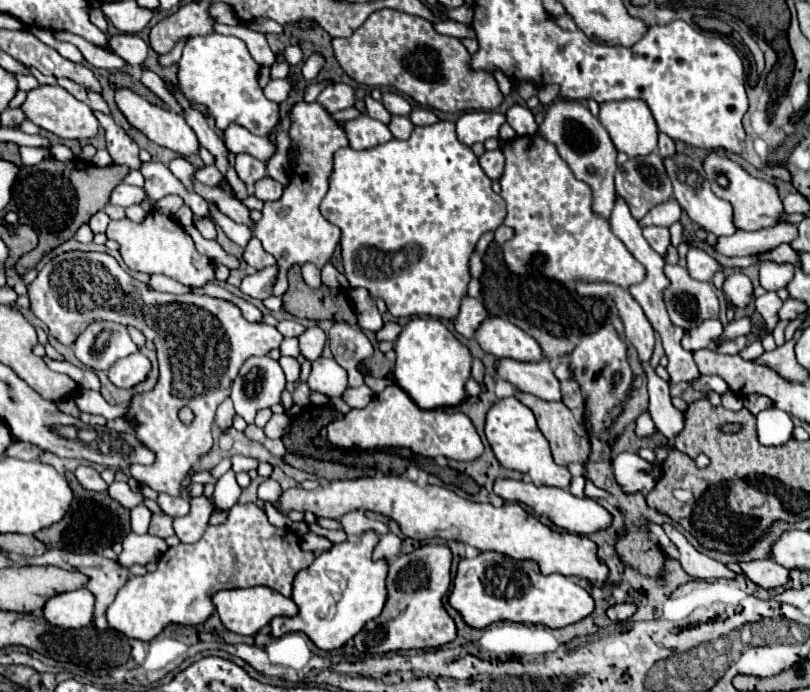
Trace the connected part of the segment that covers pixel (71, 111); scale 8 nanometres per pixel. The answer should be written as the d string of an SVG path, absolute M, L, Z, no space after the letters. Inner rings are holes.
M40 85L32 91L28 91L28 97L26 97L26 101L22 103L20 109L24 111L24 115L32 123L36 123L38 127L58 135L60 139L90 139L98 131L98 121L96 121L92 109L86 103L74 99L60 85Z

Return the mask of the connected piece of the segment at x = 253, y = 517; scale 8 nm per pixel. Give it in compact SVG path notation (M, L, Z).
M236 503L230 509L228 521L216 527L208 527L206 533L198 543L180 543L170 547L160 559L158 569L154 573L146 573L144 577L130 577L128 583L116 593L116 599L106 611L108 625L130 639L152 641L156 635L162 633L168 625L200 625L204 623L212 611L212 595L222 589L236 589L236 587L256 587L264 585L270 587L284 597L290 597L292 579L300 569L306 569L314 561L314 553L306 553L300 549L300 539L290 529L278 529L268 523L266 513L256 503Z

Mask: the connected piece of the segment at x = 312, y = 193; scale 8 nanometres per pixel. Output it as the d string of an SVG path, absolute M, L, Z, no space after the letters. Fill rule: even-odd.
M298 101L288 109L286 115L290 119L290 145L296 153L294 163L290 165L290 181L278 201L264 203L262 219L254 229L254 235L262 241L264 251L276 257L278 281L274 285L274 295L278 297L288 289L286 273L292 265L314 263L318 269L322 269L340 243L340 229L320 215L318 205L328 191L328 181L332 175L332 155L336 153L336 149L348 147L344 127L338 125L338 121L332 119L330 111L324 109L318 101Z

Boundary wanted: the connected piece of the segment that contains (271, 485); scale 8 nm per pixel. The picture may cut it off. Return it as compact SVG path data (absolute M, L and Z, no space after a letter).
M266 479L262 485L259 485L257 490L257 496L262 501L269 501L275 503L278 497L282 494L282 488L274 479Z

